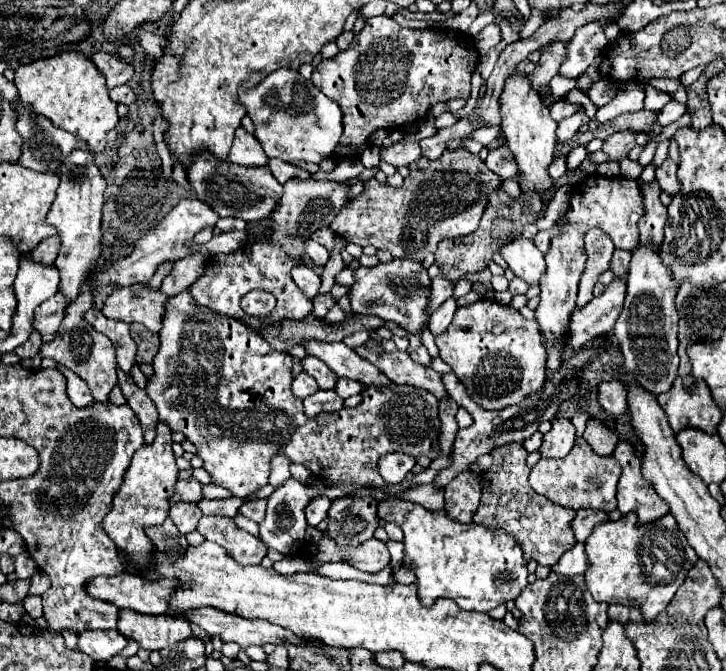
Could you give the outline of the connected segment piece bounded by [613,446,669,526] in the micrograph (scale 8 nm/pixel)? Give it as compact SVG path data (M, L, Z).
M617 446L613 458L621 464L621 478L617 488L617 510L621 514L635 512L637 524L651 524L663 518L669 508L657 496L653 486L641 476L641 460L631 446Z

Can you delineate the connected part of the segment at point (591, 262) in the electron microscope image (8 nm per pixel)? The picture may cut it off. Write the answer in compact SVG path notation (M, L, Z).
M591 228L585 234L587 264L585 264L581 282L579 282L576 308L583 308L593 298L593 286L599 280L599 276L609 268L613 250L615 250L615 246L611 242L611 236L605 234L601 228Z

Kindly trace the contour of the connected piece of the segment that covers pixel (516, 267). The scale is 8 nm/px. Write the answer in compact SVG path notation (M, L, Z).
M517 238L501 248L501 256L509 264L509 268L515 272L517 278L523 278L529 286L539 284L547 266L543 254L537 250L537 246L527 238Z

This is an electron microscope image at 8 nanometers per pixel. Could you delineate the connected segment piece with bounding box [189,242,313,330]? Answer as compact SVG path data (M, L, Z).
M247 242L229 254L211 256L205 264L205 274L189 288L189 294L193 296L195 304L207 306L217 314L225 314L229 318L239 320L239 314L241 314L239 300L245 292L255 288L271 292L277 298L277 312L273 312L271 326L277 326L279 330L283 320L303 320L313 312L312 300L305 297L291 278L293 266L301 266L301 264L303 264L301 258L291 258L275 242L273 244Z

